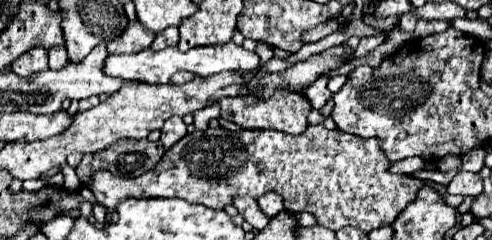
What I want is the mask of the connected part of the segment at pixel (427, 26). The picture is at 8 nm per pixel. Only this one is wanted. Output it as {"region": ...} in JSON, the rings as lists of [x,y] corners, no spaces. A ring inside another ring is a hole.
{"region":[[[420,18],[418,22],[416,22],[416,30],[414,30],[414,36],[416,38],[422,38],[422,36],[428,36],[428,34],[434,34],[434,32],[444,32],[444,30],[448,30],[451,24],[449,21],[439,20],[424,20],[424,18]]]}

